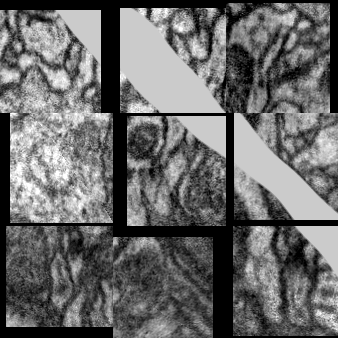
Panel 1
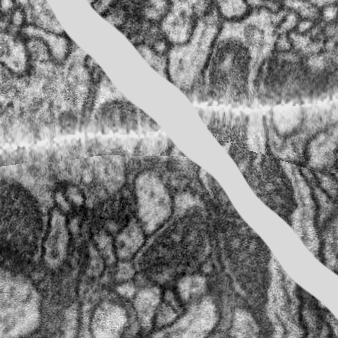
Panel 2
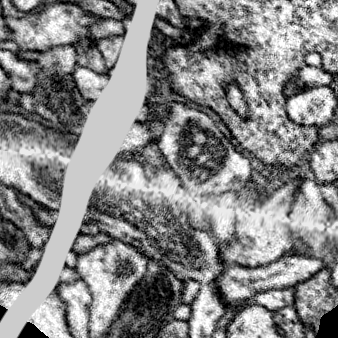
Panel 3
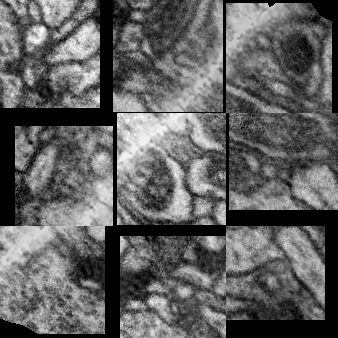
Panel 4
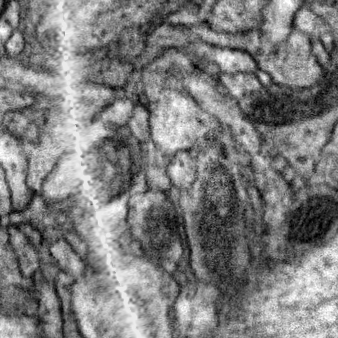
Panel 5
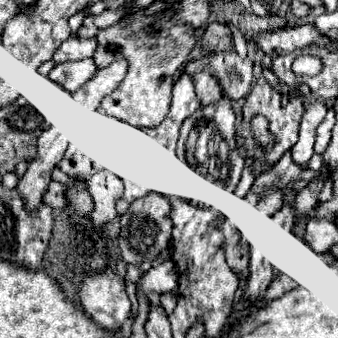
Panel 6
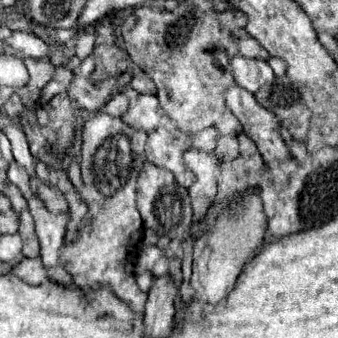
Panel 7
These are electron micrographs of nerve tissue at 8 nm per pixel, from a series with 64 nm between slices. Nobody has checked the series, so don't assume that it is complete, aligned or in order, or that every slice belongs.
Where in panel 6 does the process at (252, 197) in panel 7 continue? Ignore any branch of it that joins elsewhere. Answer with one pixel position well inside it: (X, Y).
(104, 295)

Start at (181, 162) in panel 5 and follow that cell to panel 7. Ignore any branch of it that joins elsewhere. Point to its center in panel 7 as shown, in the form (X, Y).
(208, 168)

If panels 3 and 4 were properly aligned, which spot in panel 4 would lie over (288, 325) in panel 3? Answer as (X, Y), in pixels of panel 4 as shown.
(24, 9)

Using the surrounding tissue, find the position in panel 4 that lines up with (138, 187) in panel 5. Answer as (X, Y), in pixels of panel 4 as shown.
(174, 169)

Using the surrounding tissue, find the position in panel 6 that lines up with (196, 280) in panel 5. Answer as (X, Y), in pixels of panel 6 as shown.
(108, 284)

